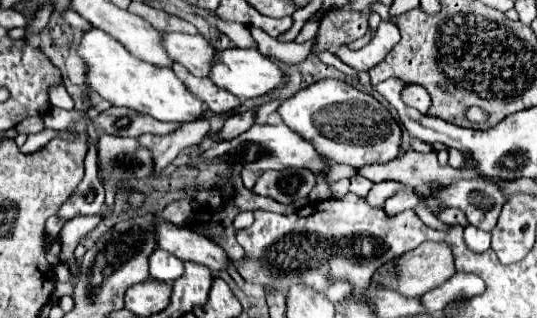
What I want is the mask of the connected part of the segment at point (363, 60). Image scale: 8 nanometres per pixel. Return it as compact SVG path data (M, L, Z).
M381 22L377 26L371 42L365 44L361 50L353 52L347 46L341 46L335 50L335 56L339 56L345 64L349 64L355 70L369 70L391 52L395 42L399 42L397 26L393 26L389 22Z

